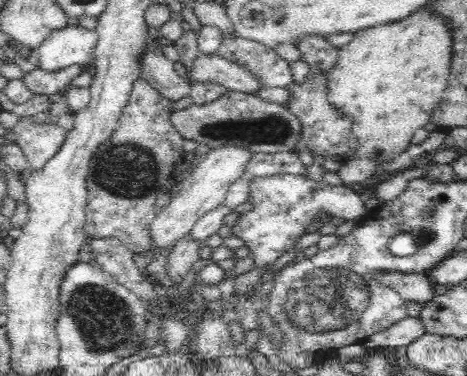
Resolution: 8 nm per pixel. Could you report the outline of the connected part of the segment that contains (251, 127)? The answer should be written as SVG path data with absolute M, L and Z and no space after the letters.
M228 90L228 92L204 106L189 105L170 113L171 125L184 138L207 144L209 148L222 145L238 145L253 153L291 151L299 137L299 124L287 108L260 100L257 96Z

